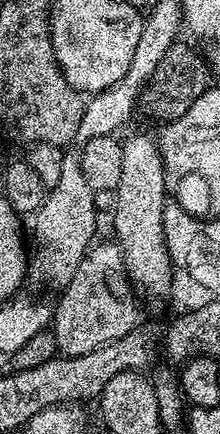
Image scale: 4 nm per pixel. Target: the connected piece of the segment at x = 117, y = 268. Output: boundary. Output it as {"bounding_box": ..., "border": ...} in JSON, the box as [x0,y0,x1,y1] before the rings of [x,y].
{"bounding_box":[50,242,138,357],"border":[[[115,242],[98,244],[89,248],[70,284],[59,293],[60,301],[54,304],[50,330],[56,336],[57,349],[65,357],[85,356],[90,350],[114,342],[137,327],[138,296],[124,269],[120,246]]]}

